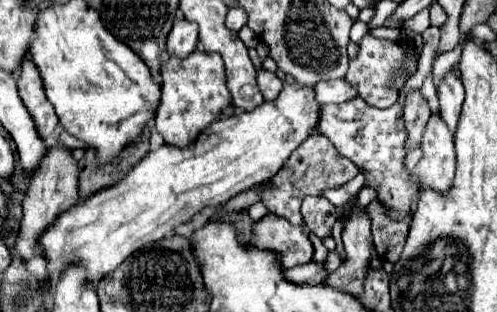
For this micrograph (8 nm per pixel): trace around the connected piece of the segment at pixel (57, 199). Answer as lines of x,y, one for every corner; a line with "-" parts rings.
56,141
50,151
46,151
46,159
42,159
42,167
34,171
30,179
30,187
24,197
24,219
16,239
16,249
26,259
26,269
32,277
46,277
46,259
42,257
42,247
38,247
38,237
46,231
46,227
68,207
72,207
80,199
78,195
78,161
72,157
72,151

